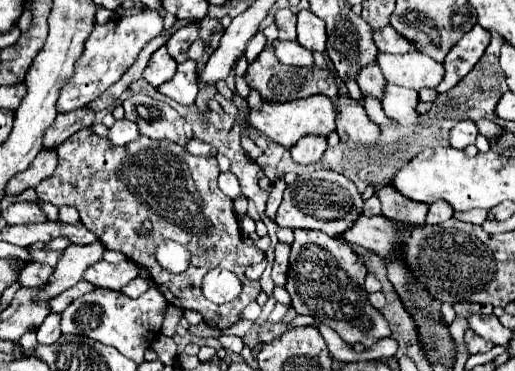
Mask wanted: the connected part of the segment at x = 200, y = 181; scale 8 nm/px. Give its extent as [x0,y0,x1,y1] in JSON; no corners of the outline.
[36,127,264,331]

